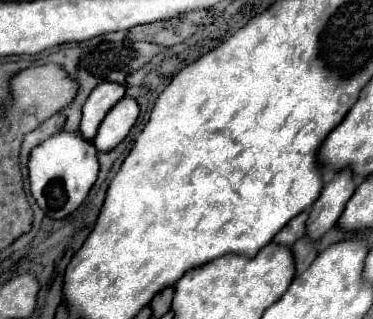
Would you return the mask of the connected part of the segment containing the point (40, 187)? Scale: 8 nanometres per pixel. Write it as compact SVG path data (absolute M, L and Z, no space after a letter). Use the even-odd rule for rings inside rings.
M60 131L58 135L48 137L30 151L28 173L30 191L40 209L52 219L62 219L80 207L90 187L94 185L98 177L98 153L92 141L82 139L78 131Z

